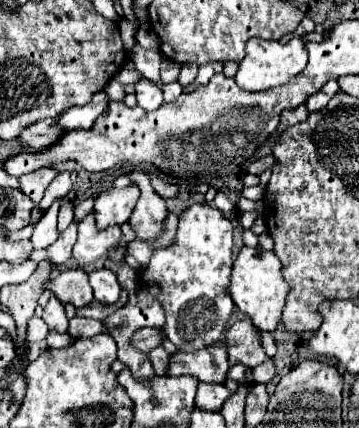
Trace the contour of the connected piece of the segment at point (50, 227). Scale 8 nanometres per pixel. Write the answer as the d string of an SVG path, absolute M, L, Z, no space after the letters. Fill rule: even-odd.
M56 200L52 206L45 212L45 216L37 222L37 226L33 228L33 234L31 234L31 244L33 244L33 250L43 250L47 246L51 246L57 236L59 236L59 230L57 230L57 217L61 206L61 200Z

